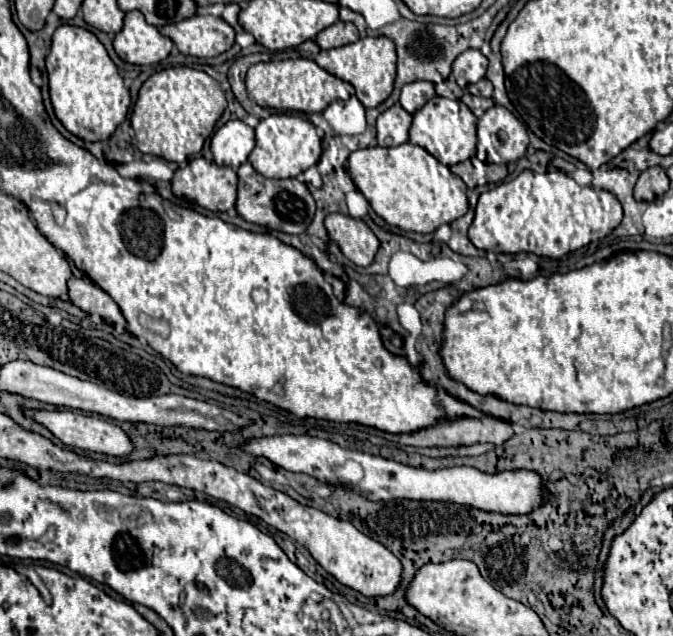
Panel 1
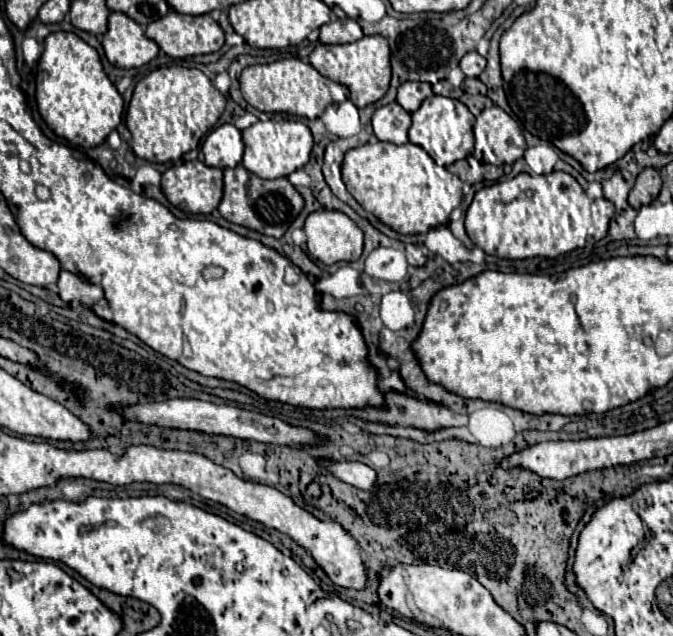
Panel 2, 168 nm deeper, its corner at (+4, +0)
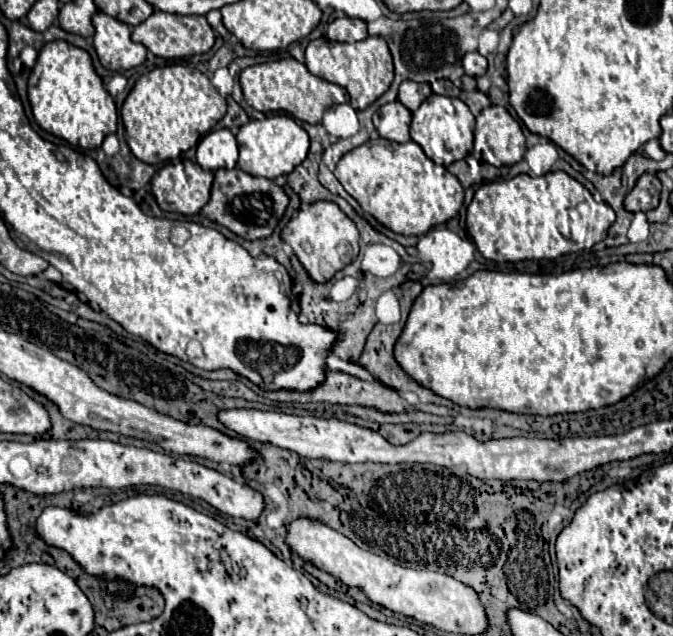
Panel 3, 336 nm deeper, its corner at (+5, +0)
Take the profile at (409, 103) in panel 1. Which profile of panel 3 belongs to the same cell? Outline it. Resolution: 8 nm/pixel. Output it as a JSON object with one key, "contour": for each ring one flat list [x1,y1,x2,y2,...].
{"contour":[[407,80,407,82,403,82,401,86,399,86,399,102,405,106,405,108,409,108,411,112,415,112,419,106,421,106,421,102,427,98,427,96,431,96,433,94,433,90,431,90,431,86,429,84,419,84,419,82,411,82,411,80]]}

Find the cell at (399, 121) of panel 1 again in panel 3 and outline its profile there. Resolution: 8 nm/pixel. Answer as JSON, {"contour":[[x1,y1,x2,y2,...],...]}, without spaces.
{"contour":[[389,102,373,114,373,124,381,138,391,142,409,142,411,112,401,102]]}

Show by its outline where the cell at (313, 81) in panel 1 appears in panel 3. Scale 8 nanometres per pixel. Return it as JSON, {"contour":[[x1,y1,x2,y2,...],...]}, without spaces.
{"contour":[[283,58,275,62,265,62,249,66,241,72,239,84,243,88,245,100,259,112,285,112,297,120,317,124,321,122,323,112,333,104,333,96,323,78,313,76,305,64,295,58]]}

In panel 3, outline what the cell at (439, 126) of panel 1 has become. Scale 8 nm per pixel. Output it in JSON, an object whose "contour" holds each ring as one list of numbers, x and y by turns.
{"contour":[[431,94,415,112,411,122,411,140,417,142,423,152,441,166,449,166,455,160,471,154,474,143,475,117,468,106,459,98,447,98]]}

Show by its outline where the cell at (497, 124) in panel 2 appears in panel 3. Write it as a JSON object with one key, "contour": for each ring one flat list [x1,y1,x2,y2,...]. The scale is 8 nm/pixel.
{"contour":[[489,105,476,117,472,155,497,168,517,164,525,154,519,122,503,108]]}

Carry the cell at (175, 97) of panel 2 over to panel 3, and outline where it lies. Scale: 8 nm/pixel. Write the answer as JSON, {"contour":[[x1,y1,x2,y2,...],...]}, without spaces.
{"contour":[[171,64,141,76,129,92,121,120,131,152,147,164,161,164,199,144,199,140,225,116,227,102,209,78,195,66]]}

